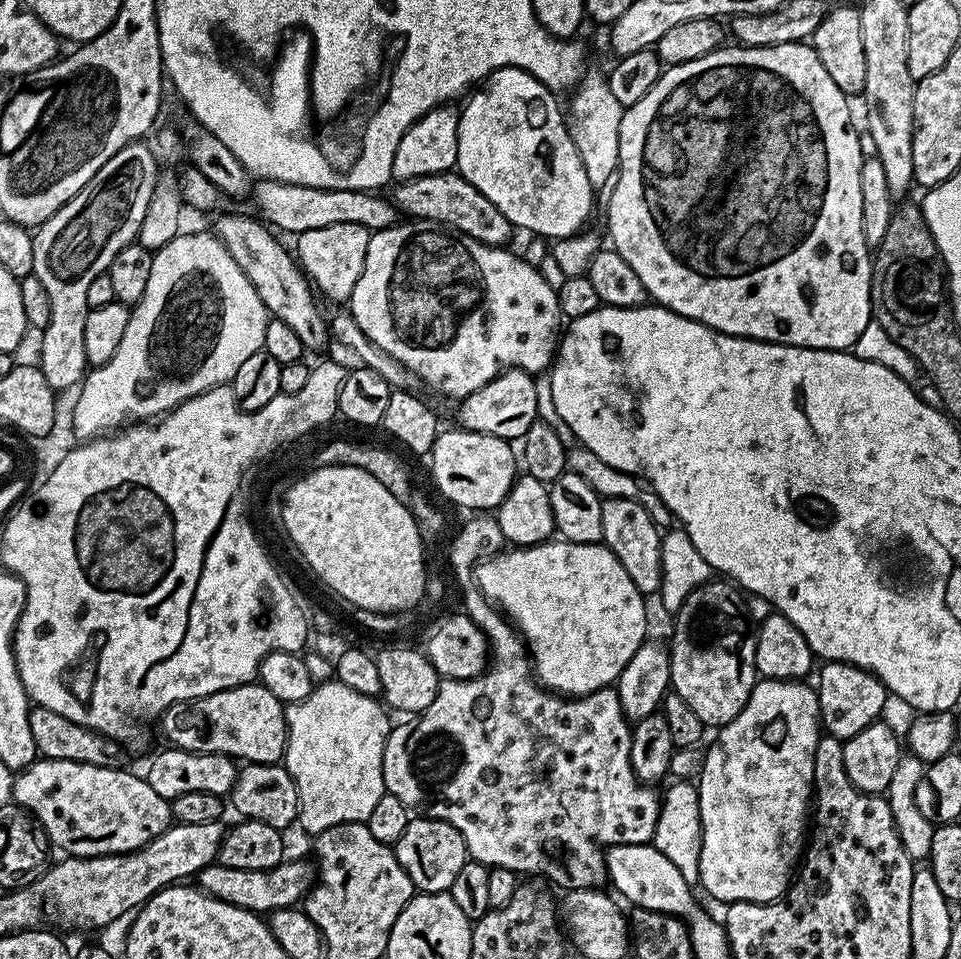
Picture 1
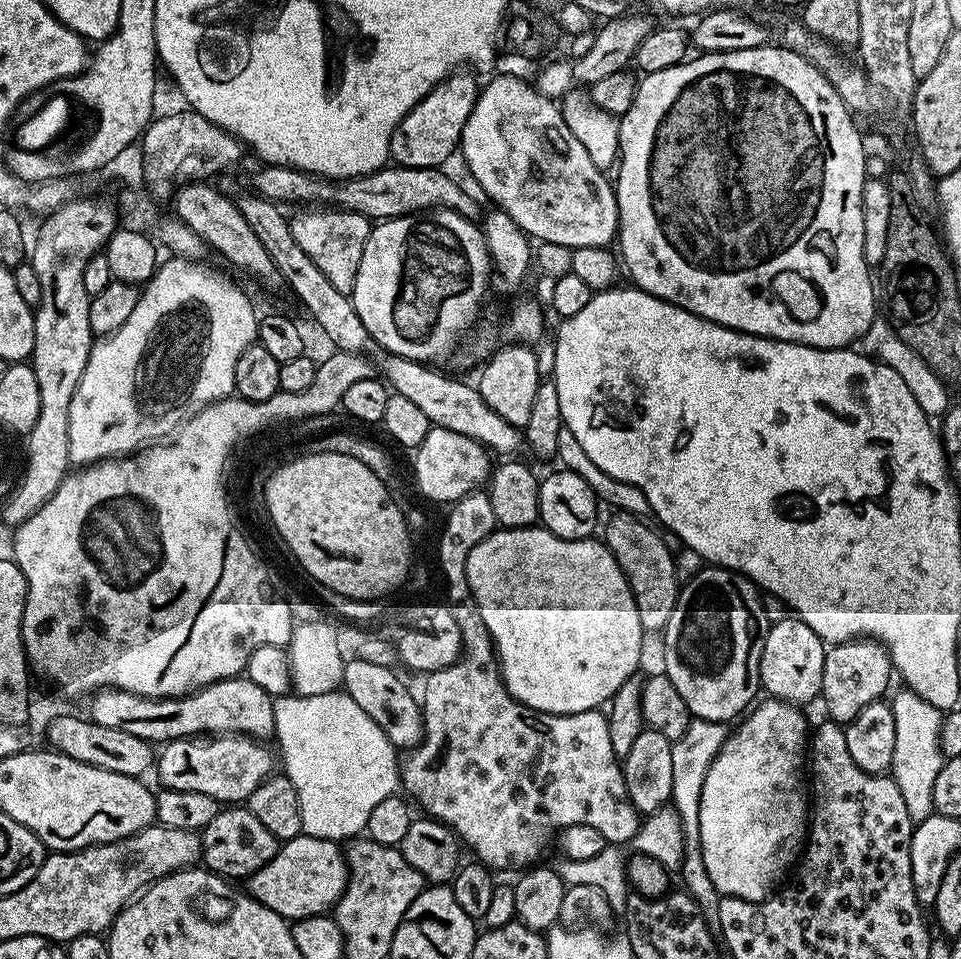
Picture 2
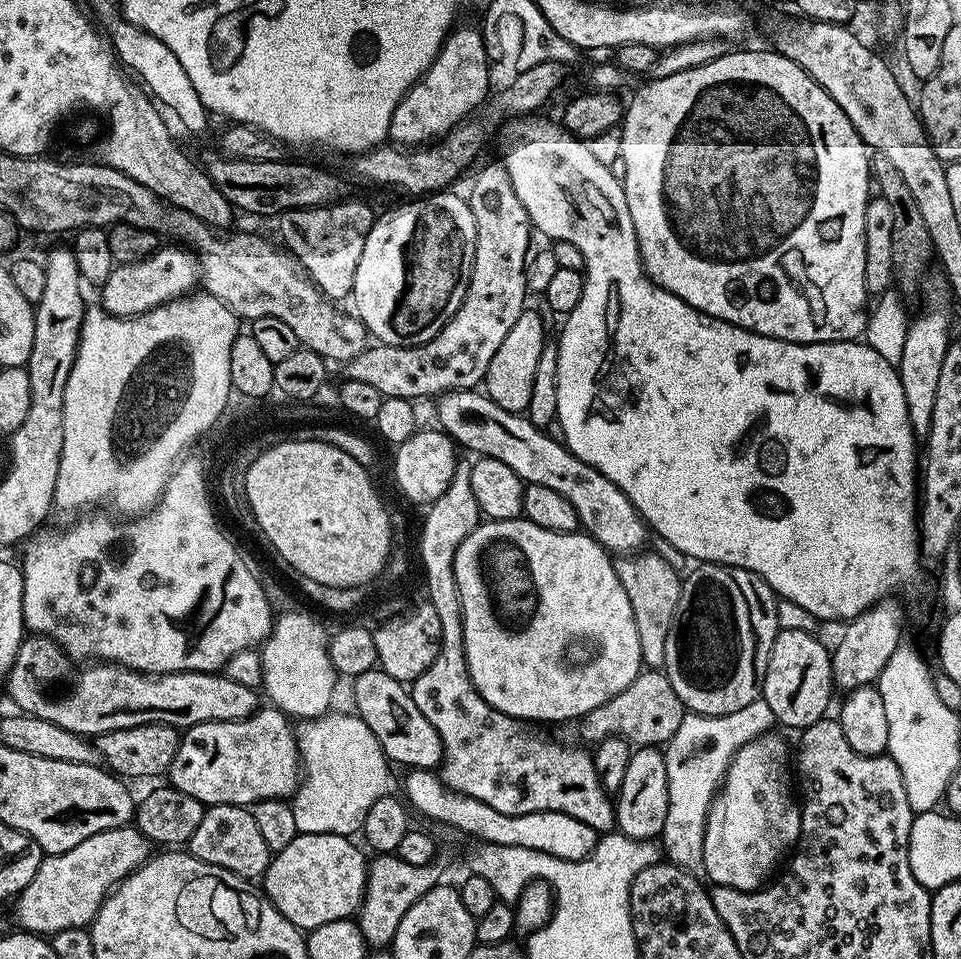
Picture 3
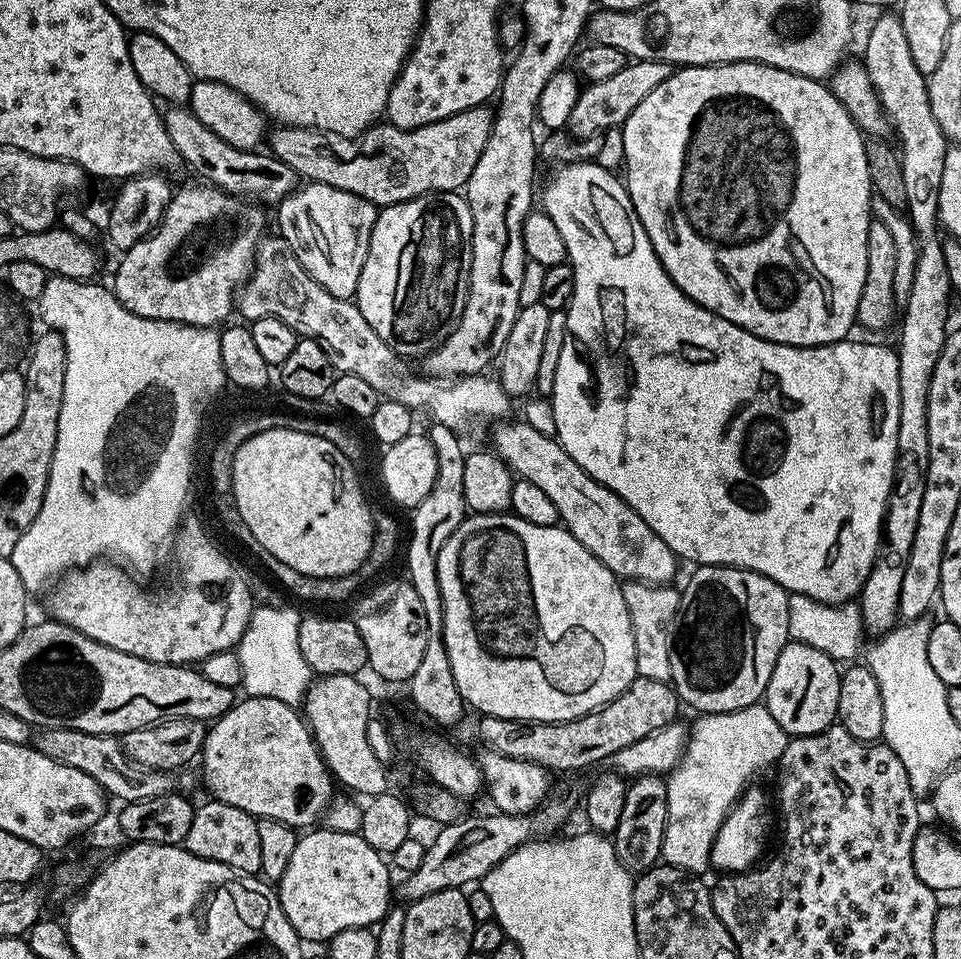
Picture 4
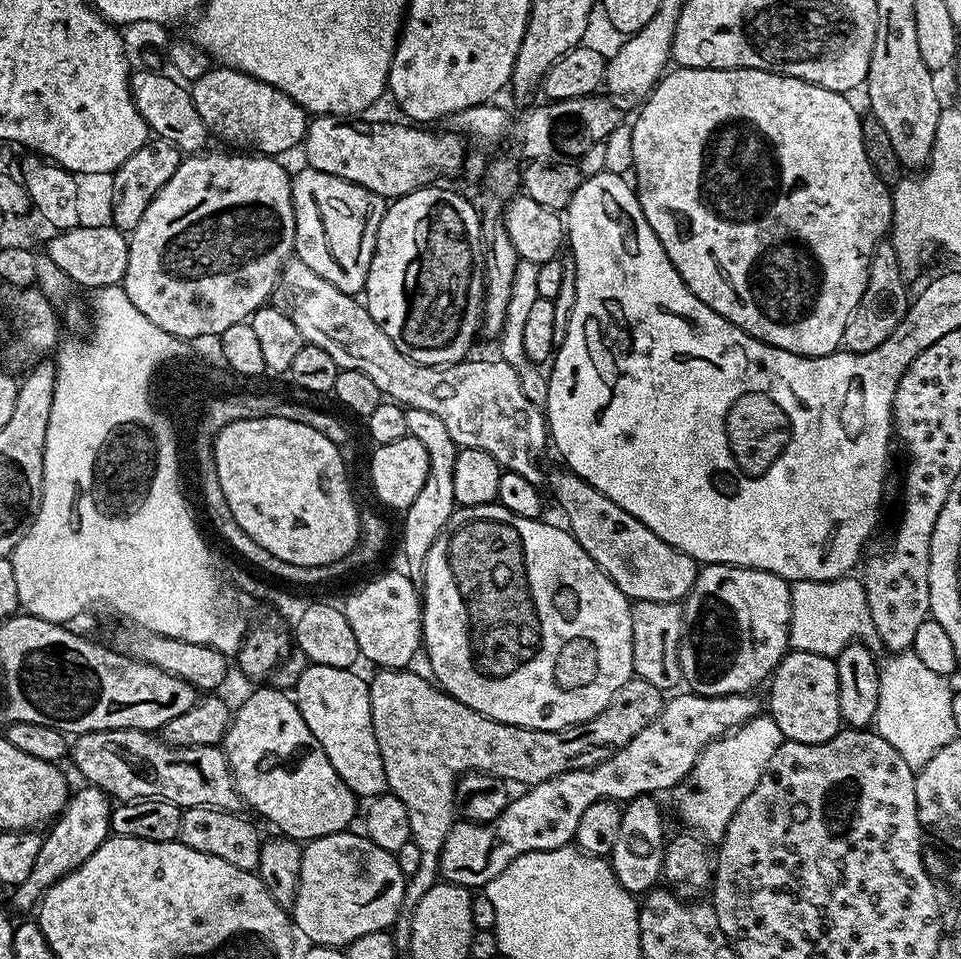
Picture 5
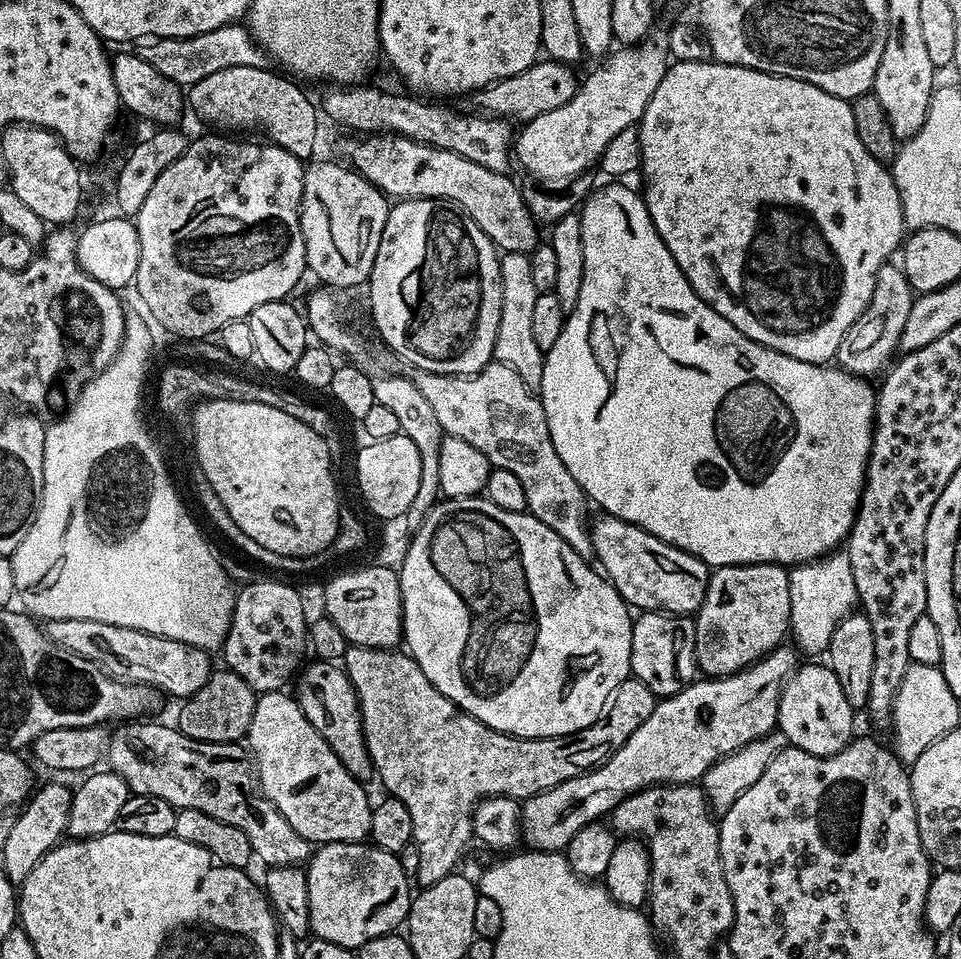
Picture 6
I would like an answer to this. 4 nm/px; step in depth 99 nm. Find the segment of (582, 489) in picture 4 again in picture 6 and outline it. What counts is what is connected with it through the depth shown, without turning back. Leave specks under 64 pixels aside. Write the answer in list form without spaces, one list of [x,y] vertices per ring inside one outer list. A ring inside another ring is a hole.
[[[600,514],[591,521],[590,531],[595,559],[600,559],[603,575],[620,592],[625,604],[636,610],[665,611],[673,616],[694,614],[700,609],[702,598],[706,598],[710,568],[697,556],[662,542],[654,534],[616,516]]]

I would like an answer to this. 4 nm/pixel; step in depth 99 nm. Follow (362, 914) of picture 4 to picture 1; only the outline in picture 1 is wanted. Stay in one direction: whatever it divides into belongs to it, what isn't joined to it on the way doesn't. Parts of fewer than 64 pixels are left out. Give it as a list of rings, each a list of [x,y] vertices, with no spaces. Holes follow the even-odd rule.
[[[291,860],[270,870],[234,870],[234,866],[222,866],[218,862],[207,864],[198,873],[198,884],[203,891],[217,896],[222,902],[230,902],[230,906],[238,906],[257,914],[271,914],[299,905],[314,883],[313,865],[308,865],[304,860]]]

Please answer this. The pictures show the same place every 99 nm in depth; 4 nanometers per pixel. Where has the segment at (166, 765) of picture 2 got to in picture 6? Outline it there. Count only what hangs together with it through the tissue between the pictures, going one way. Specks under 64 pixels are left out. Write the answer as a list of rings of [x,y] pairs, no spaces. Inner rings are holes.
[[[281,690],[261,692],[256,697],[246,747],[254,761],[260,791],[313,846],[367,841],[374,804],[368,801],[365,785],[351,776],[322,734],[307,721],[297,697],[288,694]]]

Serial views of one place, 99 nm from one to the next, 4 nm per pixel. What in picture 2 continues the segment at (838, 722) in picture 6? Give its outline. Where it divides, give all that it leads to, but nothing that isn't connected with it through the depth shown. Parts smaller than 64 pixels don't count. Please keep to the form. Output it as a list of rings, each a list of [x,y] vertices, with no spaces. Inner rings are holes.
[[[785,618],[771,625],[762,646],[760,659],[760,687],[771,699],[805,706],[819,697],[822,690],[822,662],[826,645],[823,640],[798,618]]]

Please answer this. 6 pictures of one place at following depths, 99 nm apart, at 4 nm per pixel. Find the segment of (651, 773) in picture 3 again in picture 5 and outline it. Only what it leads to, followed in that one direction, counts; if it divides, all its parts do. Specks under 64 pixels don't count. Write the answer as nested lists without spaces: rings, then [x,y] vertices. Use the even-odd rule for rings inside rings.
[[[655,795],[639,796],[627,801],[622,808],[622,826],[618,826],[618,838],[614,841],[614,850],[610,863],[618,882],[628,892],[647,894],[657,887],[664,870],[664,816],[660,813],[660,804]]]

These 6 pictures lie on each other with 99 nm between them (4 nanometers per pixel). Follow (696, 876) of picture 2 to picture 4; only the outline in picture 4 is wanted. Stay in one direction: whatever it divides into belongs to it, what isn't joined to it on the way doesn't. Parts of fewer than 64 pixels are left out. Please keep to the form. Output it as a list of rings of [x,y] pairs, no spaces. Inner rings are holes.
[[[763,703],[751,704],[733,712],[709,712],[695,718],[697,720],[690,724],[688,744],[684,747],[682,758],[666,776],[666,834],[662,838],[660,855],[663,863],[684,872],[704,874],[704,871],[709,871],[712,863],[714,838],[722,822],[728,817],[736,801],[755,781],[752,779],[756,772],[770,767],[771,764],[773,767],[779,762],[790,737],[782,730],[782,726],[778,726],[778,722],[774,722],[774,714],[770,714],[770,710]]]

